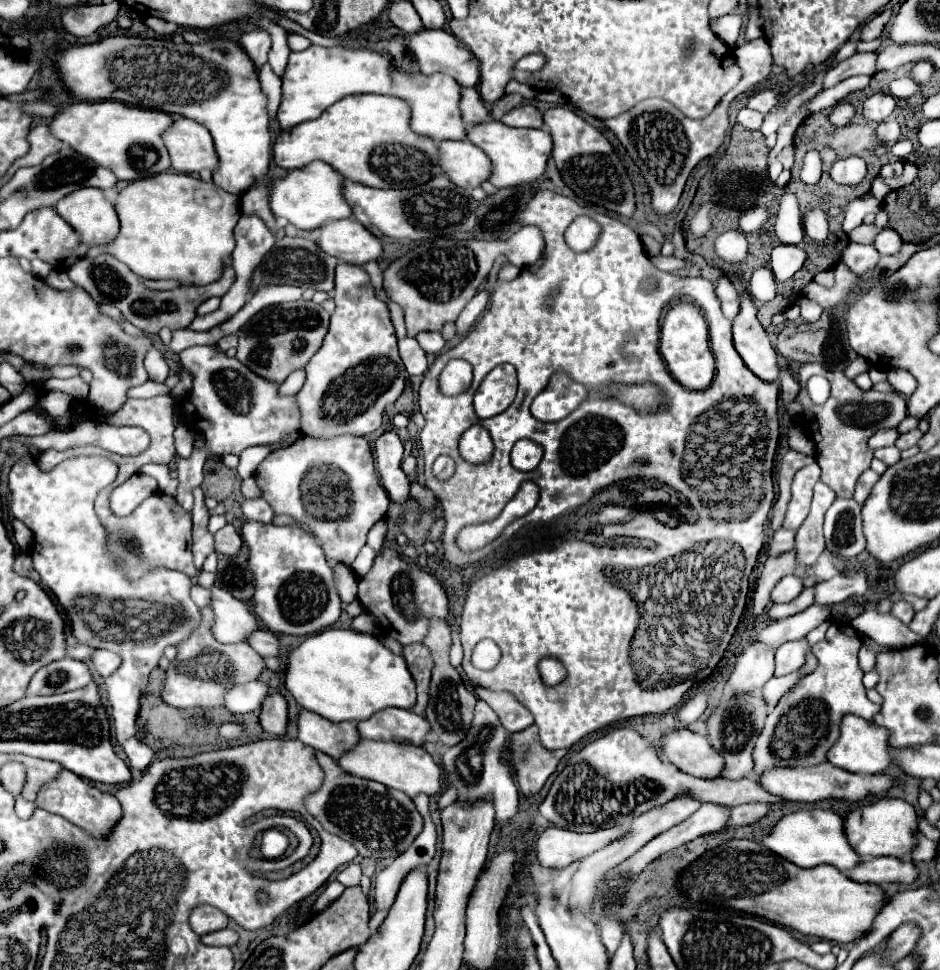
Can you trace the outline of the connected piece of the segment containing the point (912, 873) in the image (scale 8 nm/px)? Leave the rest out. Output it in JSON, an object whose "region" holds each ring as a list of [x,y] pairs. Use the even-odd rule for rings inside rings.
{"region":[[[880,856],[880,858],[870,858],[862,860],[848,872],[848,876],[856,882],[872,882],[872,884],[910,884],[916,876],[918,870],[914,868],[912,862],[904,862],[892,856]]]}

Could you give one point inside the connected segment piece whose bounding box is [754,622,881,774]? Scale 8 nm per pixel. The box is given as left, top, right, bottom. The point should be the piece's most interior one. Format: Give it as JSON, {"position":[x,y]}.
{"position":[800,730]}

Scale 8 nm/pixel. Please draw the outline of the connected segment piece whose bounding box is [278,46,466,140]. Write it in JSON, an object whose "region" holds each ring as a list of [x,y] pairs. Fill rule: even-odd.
{"region":[[[310,46],[302,52],[292,52],[282,74],[282,104],[278,108],[280,128],[292,128],[300,122],[318,118],[328,106],[350,94],[388,94],[408,102],[412,116],[410,128],[432,140],[464,140],[466,124],[460,118],[458,100],[460,86],[446,74],[426,76],[422,72],[408,74],[392,68],[390,60],[368,48],[350,46]]]}

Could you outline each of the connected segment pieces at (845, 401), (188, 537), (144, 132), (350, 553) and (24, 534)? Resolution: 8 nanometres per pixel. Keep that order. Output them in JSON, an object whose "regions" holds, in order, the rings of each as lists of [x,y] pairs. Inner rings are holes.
{"regions":[[[[816,362],[802,364],[798,378],[800,378],[800,394],[796,400],[802,402],[808,410],[806,430],[808,430],[808,436],[816,442],[816,462],[822,468],[822,482],[830,486],[838,498],[852,498],[856,480],[860,478],[864,470],[870,468],[870,462],[872,462],[872,450],[868,448],[868,438],[876,430],[896,428],[908,416],[906,400],[896,392],[860,390],[852,380],[844,376],[844,372],[824,370]],[[812,374],[820,374],[828,378],[832,386],[830,398],[820,406],[812,404],[806,390],[806,382]]],[[[110,454],[108,456],[110,460],[114,460],[118,464],[118,476],[116,480],[102,488],[96,496],[96,514],[100,518],[100,522],[104,524],[104,528],[108,530],[110,534],[110,546],[112,550],[126,560],[126,574],[136,580],[140,578],[146,570],[150,568],[168,568],[168,570],[180,570],[188,576],[196,576],[198,570],[194,568],[192,564],[192,516],[172,498],[172,496],[154,496],[154,498],[146,498],[132,514],[124,516],[124,518],[118,518],[110,512],[108,508],[108,496],[110,492],[122,484],[126,478],[130,478],[132,474],[138,472],[140,464],[136,464],[136,460],[140,460],[140,456],[116,456],[116,454]]],[[[118,100],[104,102],[72,102],[62,108],[50,122],[50,132],[58,140],[76,148],[82,156],[112,170],[118,180],[138,180],[160,174],[170,168],[168,150],[160,134],[172,124],[172,116],[160,110],[144,110]]],[[[338,436],[332,440],[312,440],[300,438],[290,448],[272,452],[256,470],[254,480],[262,490],[262,498],[272,506],[274,514],[292,516],[296,522],[306,524],[312,534],[318,538],[328,560],[352,564],[358,556],[360,548],[366,544],[366,536],[370,528],[380,522],[388,512],[388,492],[378,478],[370,444],[366,438],[358,436]]],[[[14,519],[12,521],[12,528],[14,528],[14,540],[22,552],[28,552],[32,548],[33,534],[30,528],[26,528],[22,521]]]]}

